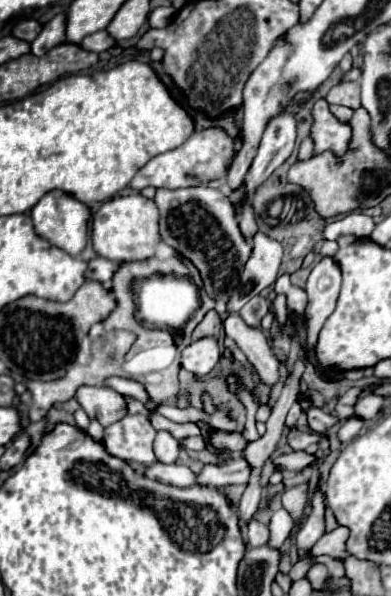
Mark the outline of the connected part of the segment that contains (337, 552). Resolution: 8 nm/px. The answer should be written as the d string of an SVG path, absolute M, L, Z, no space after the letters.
M337 525L333 531L327 531L313 547L311 551L315 555L329 555L333 559L347 559L349 551L345 547L349 539L349 529L343 525Z

